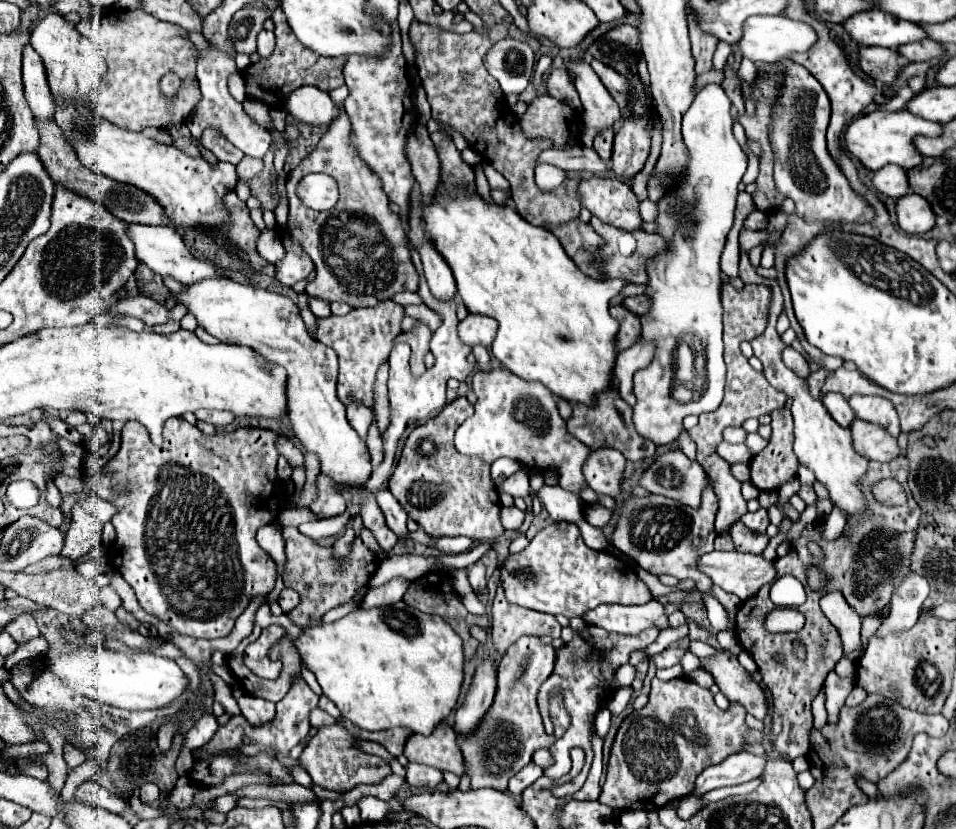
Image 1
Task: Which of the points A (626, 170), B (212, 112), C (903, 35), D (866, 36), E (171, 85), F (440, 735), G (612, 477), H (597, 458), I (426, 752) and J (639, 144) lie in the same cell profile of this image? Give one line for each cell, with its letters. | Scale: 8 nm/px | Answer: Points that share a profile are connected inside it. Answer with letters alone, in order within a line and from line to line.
A J
B
C D
E
F I
G H

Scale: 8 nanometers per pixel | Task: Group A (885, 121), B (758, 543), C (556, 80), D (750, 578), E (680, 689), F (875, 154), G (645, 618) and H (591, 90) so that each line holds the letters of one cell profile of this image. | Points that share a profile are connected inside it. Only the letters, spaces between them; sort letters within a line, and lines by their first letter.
A F
B
C
D
E
G
H

